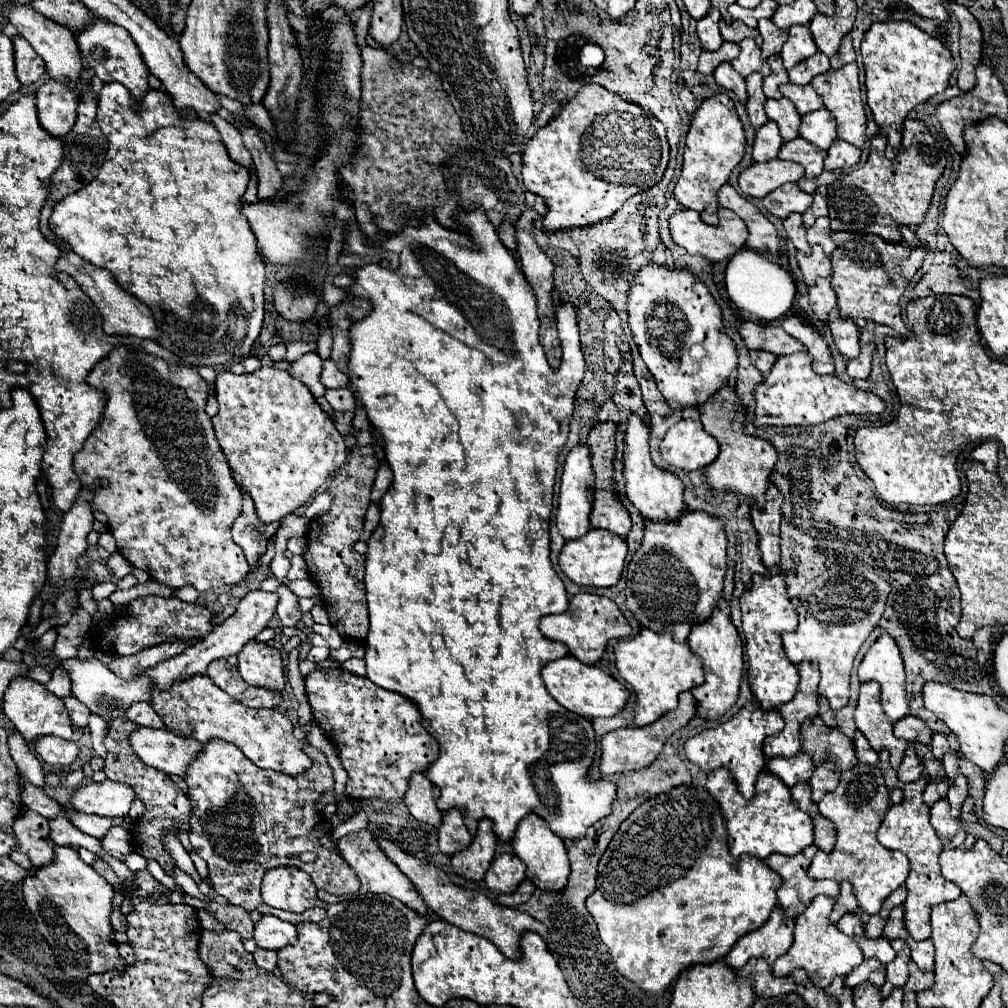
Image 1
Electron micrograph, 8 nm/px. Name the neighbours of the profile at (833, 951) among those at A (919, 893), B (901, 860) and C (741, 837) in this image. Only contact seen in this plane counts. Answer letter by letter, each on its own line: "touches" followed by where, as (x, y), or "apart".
A: apart
B: apart
C: apart

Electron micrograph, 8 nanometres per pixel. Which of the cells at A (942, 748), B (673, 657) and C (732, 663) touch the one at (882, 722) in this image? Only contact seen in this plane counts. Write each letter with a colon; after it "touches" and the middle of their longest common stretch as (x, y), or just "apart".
A: apart
B: apart
C: apart

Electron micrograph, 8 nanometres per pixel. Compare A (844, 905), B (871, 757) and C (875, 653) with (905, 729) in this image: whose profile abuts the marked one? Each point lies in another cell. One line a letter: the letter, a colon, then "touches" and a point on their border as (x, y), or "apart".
A: apart
B: apart
C: touches (902, 717)

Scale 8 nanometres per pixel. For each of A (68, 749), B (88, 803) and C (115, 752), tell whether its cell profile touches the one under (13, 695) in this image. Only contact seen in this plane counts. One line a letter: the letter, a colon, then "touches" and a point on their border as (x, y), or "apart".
A: touches (53, 736)
B: apart
C: apart

